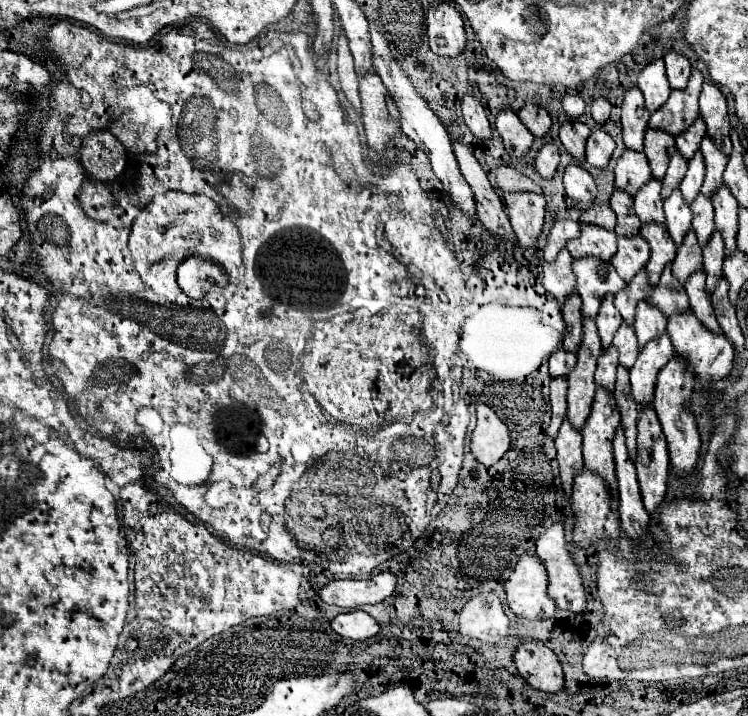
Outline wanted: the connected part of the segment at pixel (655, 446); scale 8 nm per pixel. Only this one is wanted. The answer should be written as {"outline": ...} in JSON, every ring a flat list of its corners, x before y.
{"outline":[[644,405,640,409,636,471,638,471,638,483,640,483,644,507,648,513,654,513,654,509,662,503,666,495,670,457,668,457,668,445,662,433,662,425,652,405]]}

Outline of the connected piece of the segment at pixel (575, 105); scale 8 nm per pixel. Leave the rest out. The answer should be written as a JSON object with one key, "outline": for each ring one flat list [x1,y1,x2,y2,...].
{"outline":[[566,93,564,97,562,97,562,107,564,107,564,111,570,115,570,117,580,117,582,113,584,113,584,107,586,107,586,103,584,103,584,99,582,99,582,95,580,93]]}

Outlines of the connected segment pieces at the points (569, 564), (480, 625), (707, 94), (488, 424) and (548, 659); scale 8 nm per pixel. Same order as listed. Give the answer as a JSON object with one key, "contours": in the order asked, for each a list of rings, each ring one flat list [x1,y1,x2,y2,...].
{"contours":[[[554,521,550,527,546,527,546,531,540,535,540,539,536,543,536,553,546,563,546,571,548,571,548,595,556,601,556,607,570,609,574,613,584,611,586,589,582,585,580,567,574,563,574,559,570,557,570,553,566,549,566,535,564,535,564,523,562,521]],[[494,591,478,593,464,605,460,633,484,643,496,643,508,633,508,617]],[[704,83,700,93,700,113,706,121,706,133,714,143,728,155,732,151,730,143,730,115,726,107,726,97,714,83]],[[476,403,478,423,472,433,472,455,486,467,498,463,510,449,510,431,502,419,484,403]],[[522,641,516,647,514,663,518,675,528,681,530,687,546,693,558,693,564,687,564,675,560,661,552,649,542,641]]]}

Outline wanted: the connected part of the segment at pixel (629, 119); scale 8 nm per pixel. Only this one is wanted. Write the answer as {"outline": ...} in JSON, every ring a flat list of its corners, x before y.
{"outline":[[632,85,624,93,622,117,620,117,626,149,642,151,642,141,644,141,644,131,648,127,648,119,650,119,650,111,646,111,644,107,642,91,636,85]]}

